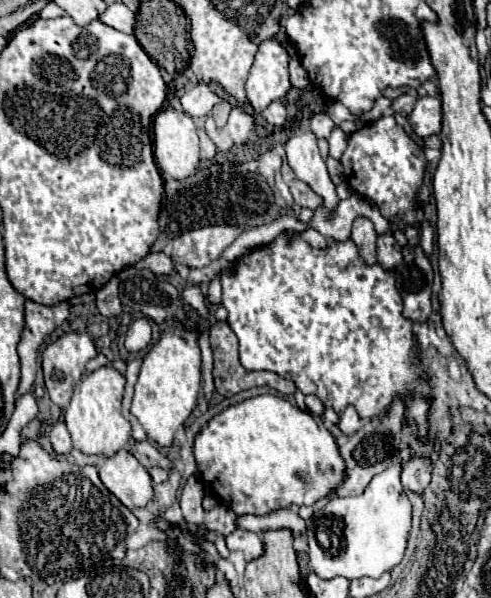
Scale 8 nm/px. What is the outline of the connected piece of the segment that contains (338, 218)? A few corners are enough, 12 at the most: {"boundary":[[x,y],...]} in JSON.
{"boundary":[[351,193],[311,219],[329,241],[349,239],[353,219],[369,217],[379,233],[391,231],[377,205]]}

